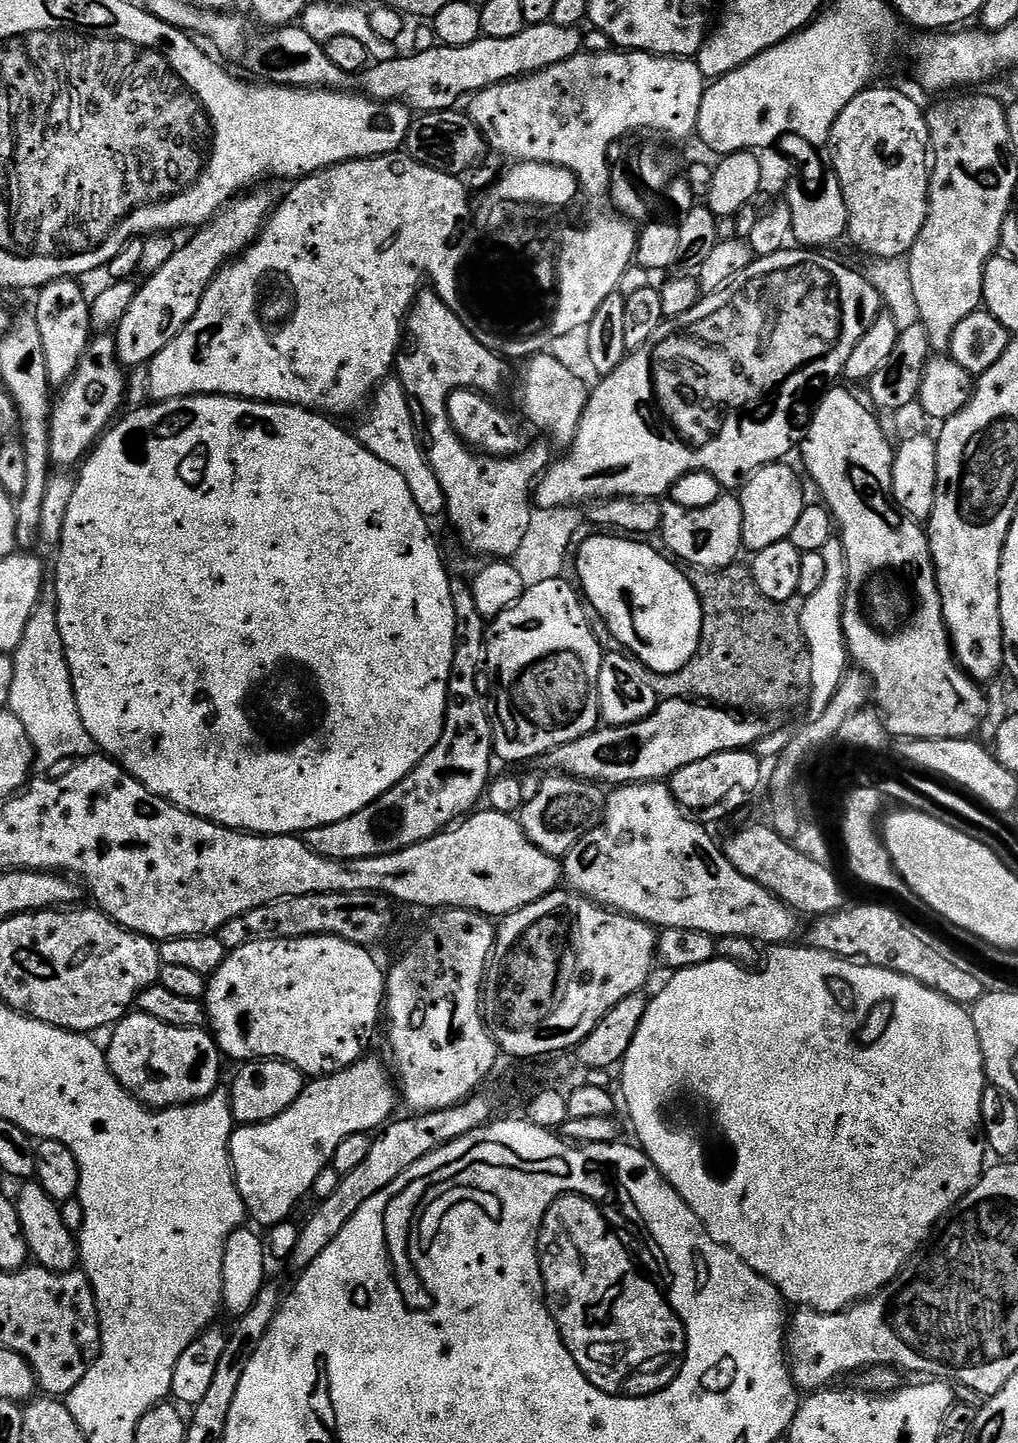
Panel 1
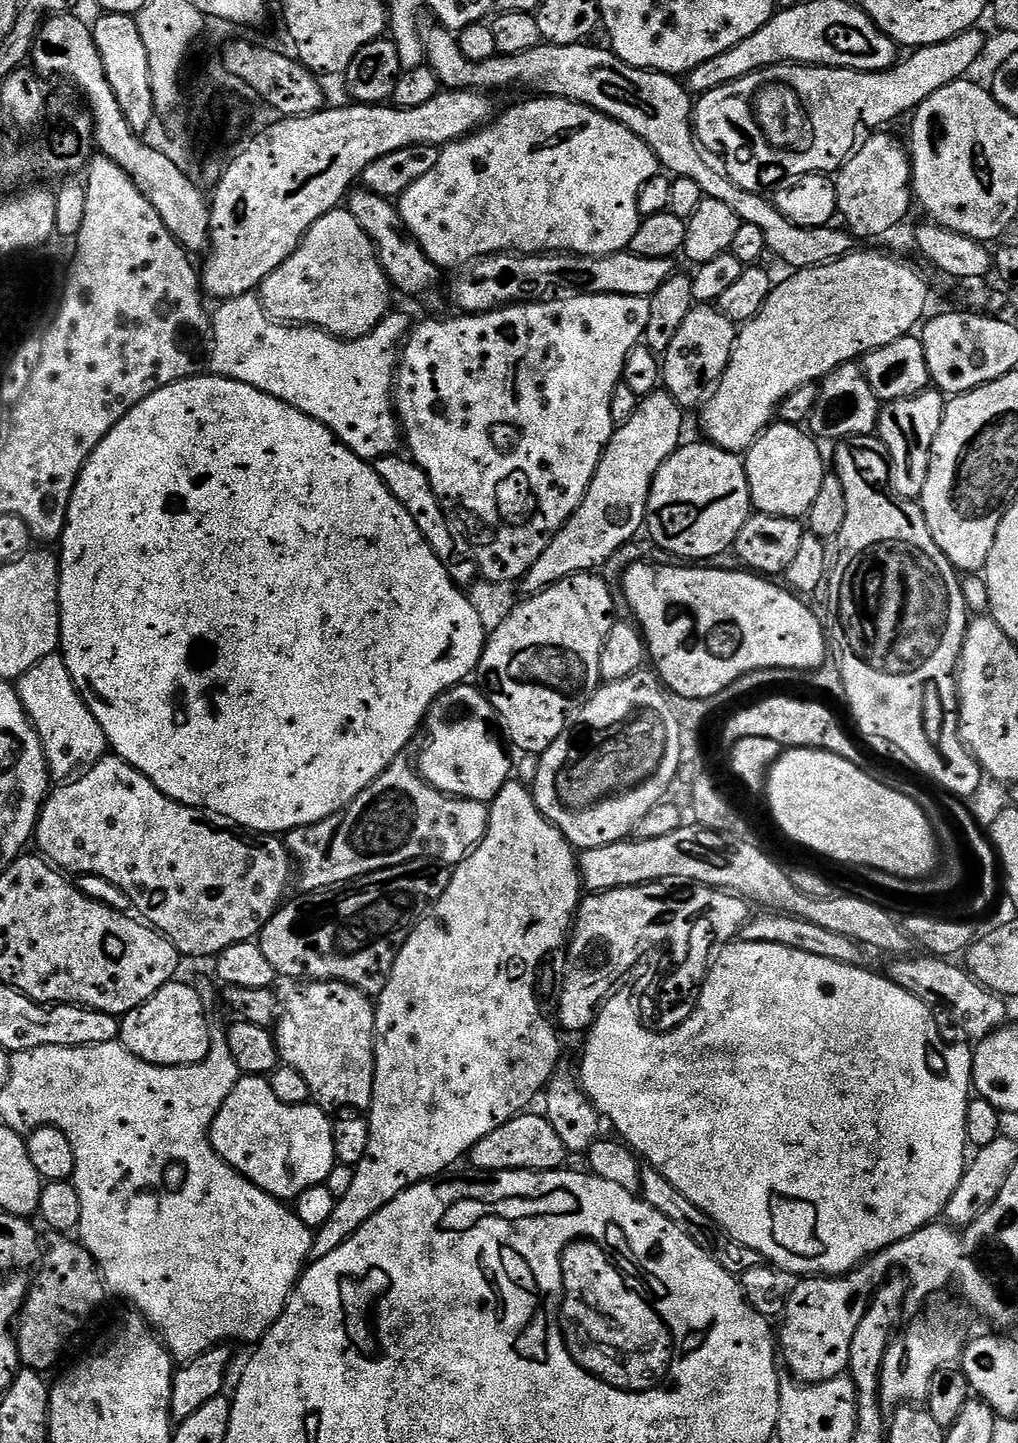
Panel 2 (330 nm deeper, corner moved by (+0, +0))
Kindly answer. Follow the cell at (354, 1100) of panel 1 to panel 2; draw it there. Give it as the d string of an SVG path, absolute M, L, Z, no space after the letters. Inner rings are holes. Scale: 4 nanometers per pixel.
M241 1075L234 1090L230 1090L230 1098L222 1102L212 1123L212 1129L208 1132L208 1138L212 1141L212 1149L235 1172L241 1172L251 1184L285 1202L295 1201L304 1191L320 1186L316 1176L327 1181L330 1170L336 1165L334 1134L329 1113L311 1102L307 1104L278 1102L278 1098L274 1098L274 1090L264 1076Z

